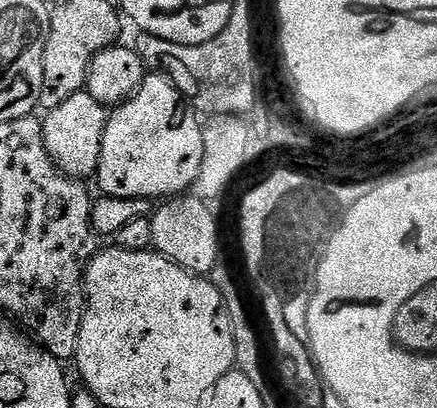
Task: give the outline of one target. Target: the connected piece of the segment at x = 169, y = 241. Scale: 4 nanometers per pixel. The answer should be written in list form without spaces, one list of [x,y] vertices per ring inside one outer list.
[[[179,195],[153,210],[152,223],[153,248],[169,261],[176,262],[189,273],[209,274],[210,269],[220,261],[218,255],[218,225],[214,213],[207,202],[191,195]]]

